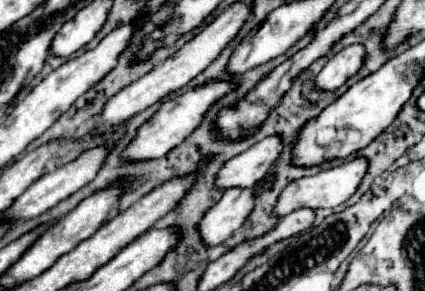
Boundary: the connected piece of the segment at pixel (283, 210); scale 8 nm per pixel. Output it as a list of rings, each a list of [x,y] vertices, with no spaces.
[[[353,159],[349,163],[343,163],[341,167],[333,167],[333,169],[327,169],[327,171],[321,171],[313,177],[303,177],[303,179],[297,179],[297,181],[291,181],[277,197],[277,203],[273,207],[273,215],[277,219],[289,215],[291,211],[295,209],[303,209],[303,207],[309,207],[309,209],[319,209],[319,207],[337,207],[341,205],[343,201],[347,201],[359,187],[363,175],[365,175],[365,169],[367,169],[367,161],[365,159]]]

